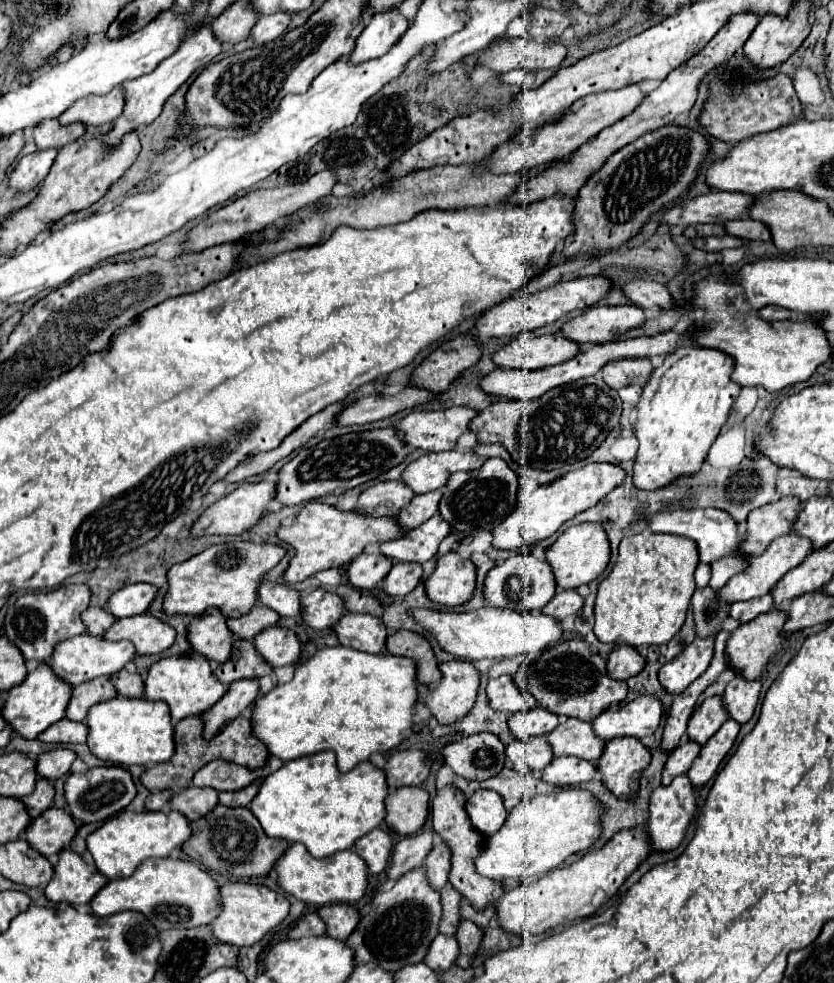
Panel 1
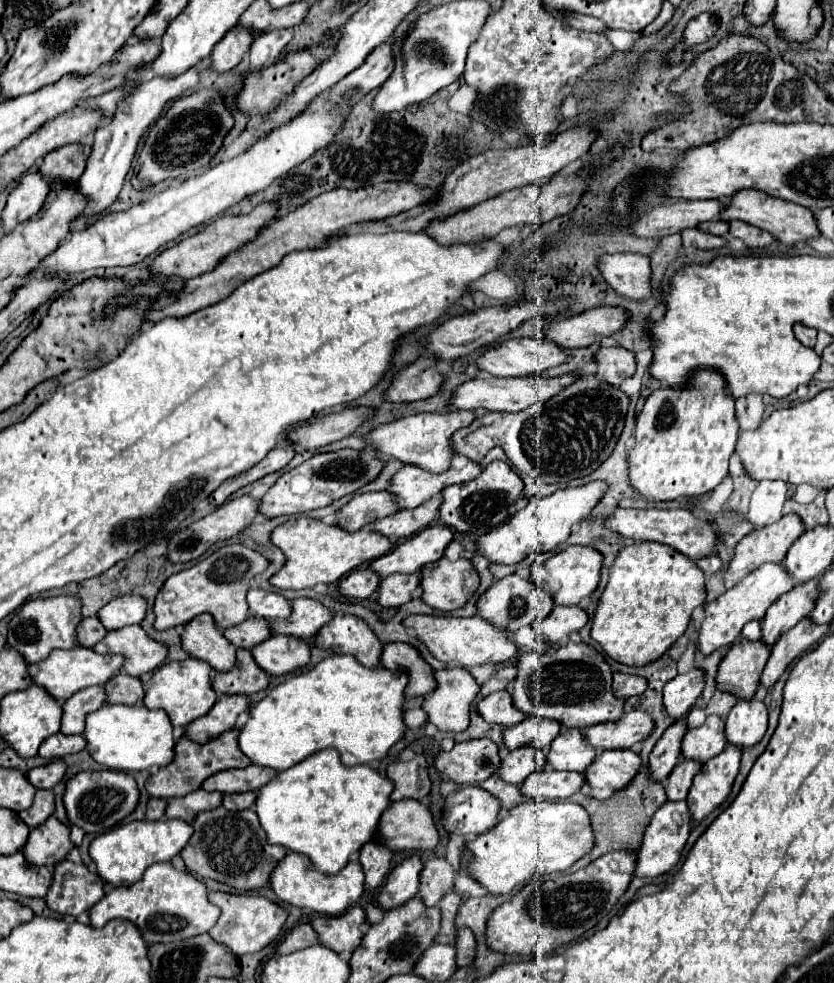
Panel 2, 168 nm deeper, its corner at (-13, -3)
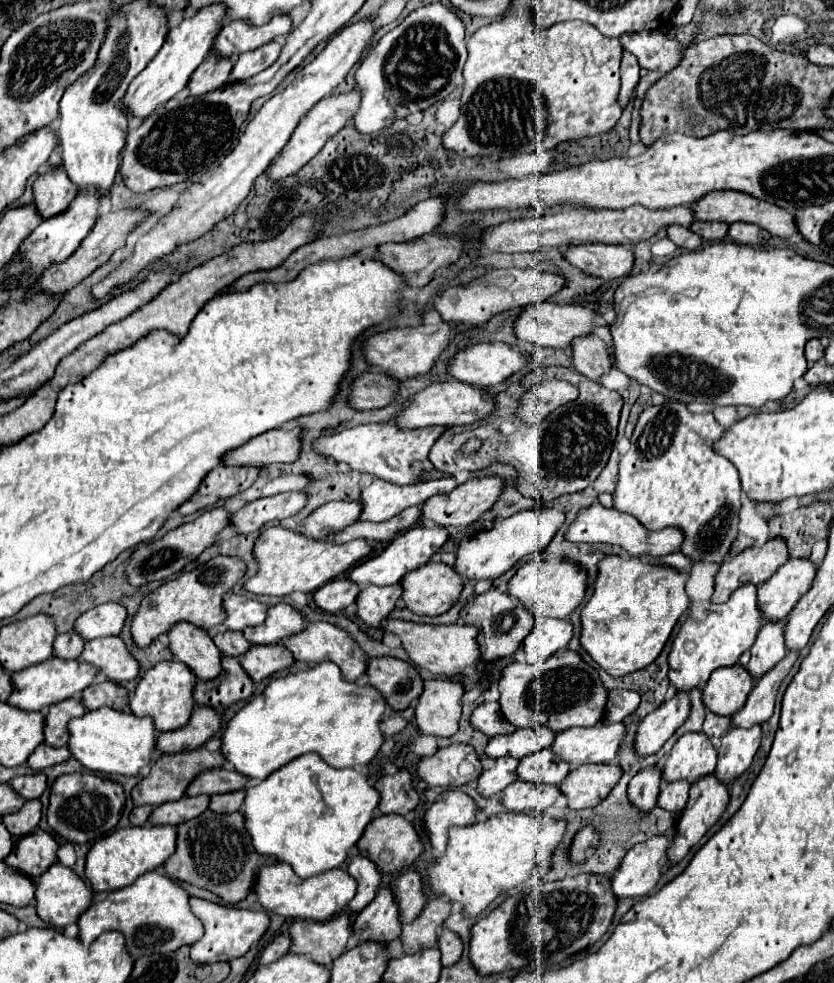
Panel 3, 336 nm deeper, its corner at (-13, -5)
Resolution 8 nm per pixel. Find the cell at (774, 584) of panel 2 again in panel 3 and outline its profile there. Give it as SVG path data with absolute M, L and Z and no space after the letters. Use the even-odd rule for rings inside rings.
M739 586L725 604L693 602L687 612L687 620L681 626L671 654L669 654L669 680L677 690L691 690L693 686L703 686L711 672L721 666L731 666L739 656L751 648L759 628L763 626L763 612L759 612L757 586Z

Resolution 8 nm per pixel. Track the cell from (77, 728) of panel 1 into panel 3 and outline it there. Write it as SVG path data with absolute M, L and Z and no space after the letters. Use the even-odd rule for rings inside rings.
M39 744L39 748L35 748L35 752L29 756L27 766L33 770L43 770L47 766L65 762L71 758L71 752L67 752L67 746L63 748L47 748L47 744Z

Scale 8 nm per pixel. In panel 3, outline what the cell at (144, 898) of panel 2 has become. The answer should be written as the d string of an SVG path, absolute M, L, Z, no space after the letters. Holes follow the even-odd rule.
M147 872L139 876L131 886L123 890L109 892L103 902L91 904L79 918L79 938L87 946L101 932L121 930L125 934L127 950L133 958L147 954L167 954L185 944L195 944L203 936L203 924L191 912L189 892L181 888L175 880L161 876L157 872Z

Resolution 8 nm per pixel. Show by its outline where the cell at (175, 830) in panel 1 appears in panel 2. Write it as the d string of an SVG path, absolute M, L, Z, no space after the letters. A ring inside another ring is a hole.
M141 820L121 824L105 834L99 834L89 846L89 856L95 862L97 874L103 878L103 882L113 886L131 886L143 876L147 866L155 862L169 862L173 856L177 856L189 842L191 830L191 824L179 820Z

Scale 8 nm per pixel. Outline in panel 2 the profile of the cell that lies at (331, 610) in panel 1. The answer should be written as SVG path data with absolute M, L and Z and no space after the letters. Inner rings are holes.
M311 598L291 600L291 616L285 620L269 620L271 632L295 636L295 638L311 638L331 620L331 610L327 610L321 602Z

